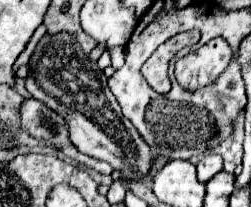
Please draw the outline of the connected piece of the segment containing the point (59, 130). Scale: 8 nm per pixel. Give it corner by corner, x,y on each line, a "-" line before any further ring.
34,98
24,100
18,114
20,114
22,128
28,134
32,134
34,138
44,140
48,144
54,144
58,150
62,150
66,156
70,156
78,164
84,164
88,168
94,168
100,174
110,174
112,172
112,166
110,164
100,162
96,158
90,158
90,156
84,156
82,152
78,152
78,148
70,142
68,124
52,108
48,110
46,104
42,104
42,102
34,100

